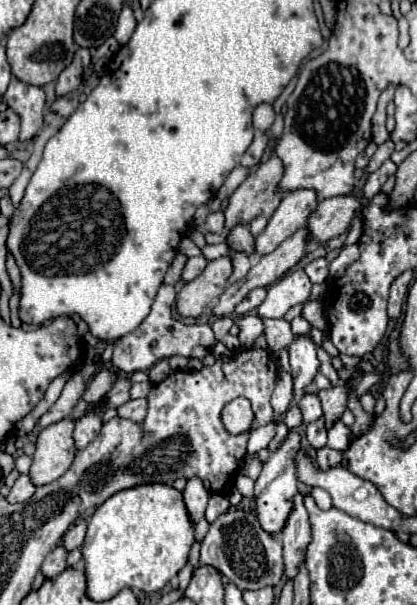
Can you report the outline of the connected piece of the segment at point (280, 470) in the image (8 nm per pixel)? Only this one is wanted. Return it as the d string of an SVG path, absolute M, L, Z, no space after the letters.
M290 432L286 436L286 440L282 442L282 446L270 454L270 458L264 464L258 480L254 482L254 500L256 500L258 522L274 538L282 534L282 526L286 526L286 518L290 516L290 510L294 510L294 494L298 494L294 460L296 460L298 450L300 450L300 434Z

